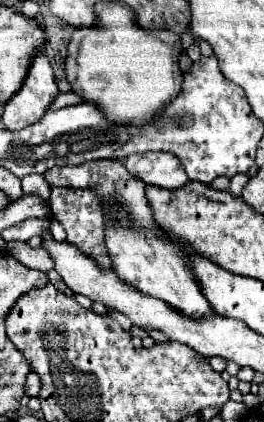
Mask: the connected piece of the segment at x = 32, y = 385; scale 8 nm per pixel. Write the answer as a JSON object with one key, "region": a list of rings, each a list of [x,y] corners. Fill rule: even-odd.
{"region":[[[30,371],[28,379],[26,379],[26,395],[38,397],[38,393],[40,393],[40,377],[34,371]]]}

